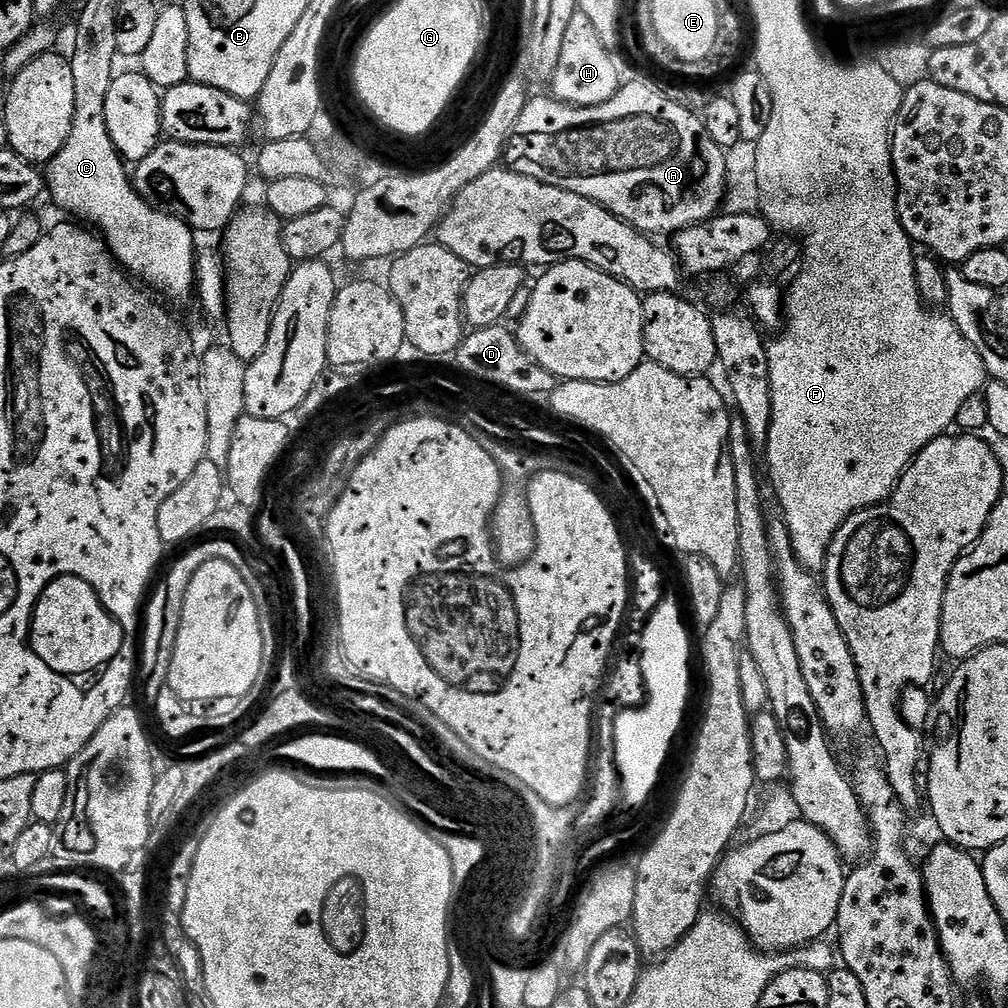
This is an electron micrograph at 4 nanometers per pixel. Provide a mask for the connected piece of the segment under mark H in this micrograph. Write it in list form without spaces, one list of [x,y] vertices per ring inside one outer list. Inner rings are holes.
[[[577,10],[574,18],[570,18],[568,29],[562,38],[558,66],[550,81],[551,95],[574,106],[598,106],[602,102],[610,102],[622,83],[620,68],[612,57],[612,51],[609,44],[602,42],[598,29],[590,23],[590,18]]]

